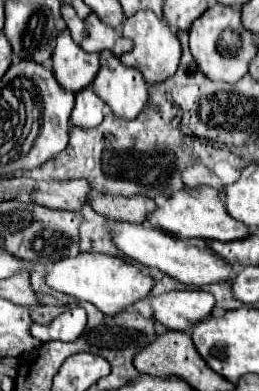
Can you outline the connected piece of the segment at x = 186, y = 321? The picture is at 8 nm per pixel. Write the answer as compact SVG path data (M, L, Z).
M169 291L159 297L149 297L153 317L167 329L185 331L203 317L211 315L215 297L207 291Z

